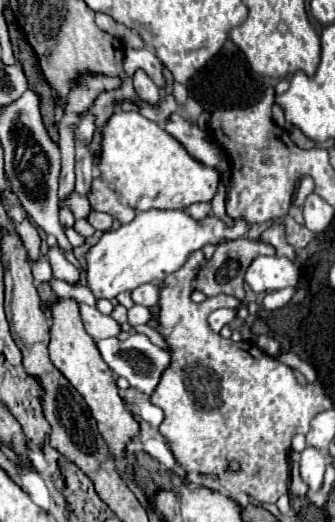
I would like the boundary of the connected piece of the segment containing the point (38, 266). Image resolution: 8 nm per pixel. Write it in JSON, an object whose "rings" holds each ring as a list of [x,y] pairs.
{"rings":[[[41,256],[41,258],[35,260],[35,262],[31,262],[31,270],[33,270],[35,280],[39,280],[39,282],[47,282],[47,280],[53,276],[53,274],[51,274],[51,266],[49,266],[49,262],[47,262],[45,256]]]}

